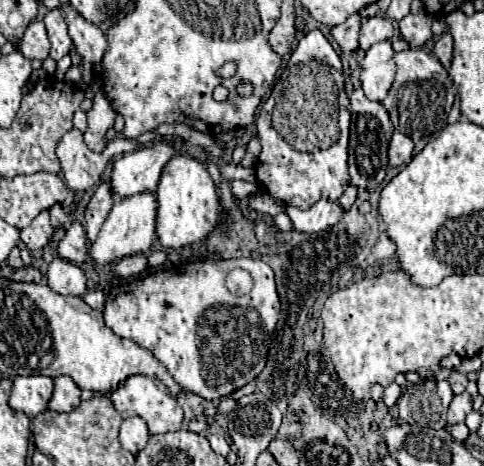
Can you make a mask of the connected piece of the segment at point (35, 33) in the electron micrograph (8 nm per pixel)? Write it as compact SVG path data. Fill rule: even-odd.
M33 21L27 31L23 33L21 37L21 43L19 43L19 51L29 59L39 59L39 61L45 61L49 57L49 37L47 37L47 31L45 31L45 25L43 21Z

